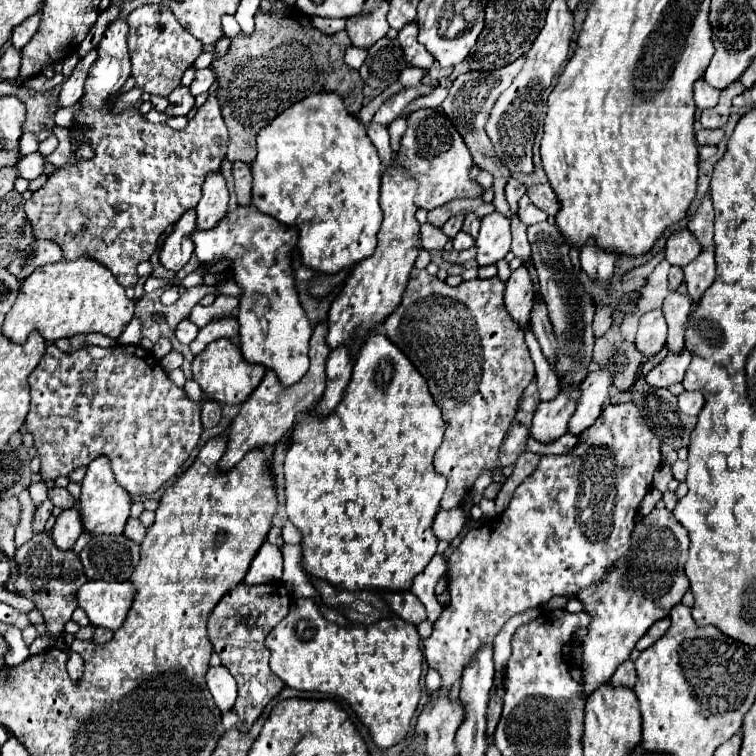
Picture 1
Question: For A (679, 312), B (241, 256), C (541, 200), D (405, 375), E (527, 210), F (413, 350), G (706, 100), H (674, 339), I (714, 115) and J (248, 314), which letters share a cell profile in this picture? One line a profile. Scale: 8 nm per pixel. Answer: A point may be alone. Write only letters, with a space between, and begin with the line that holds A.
A H
B J
C
D
E
F
G
I

